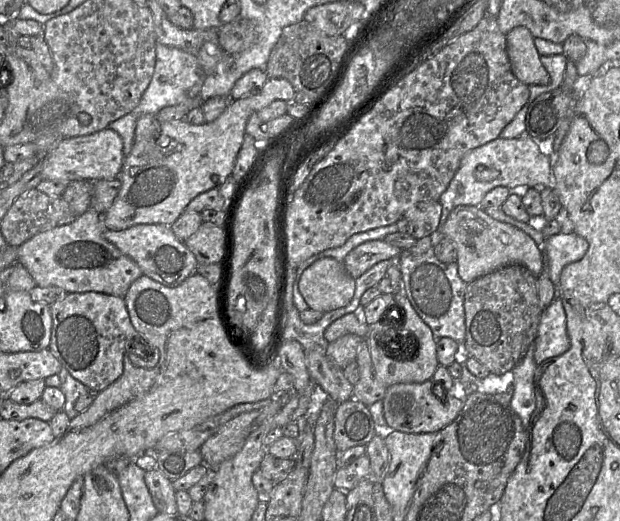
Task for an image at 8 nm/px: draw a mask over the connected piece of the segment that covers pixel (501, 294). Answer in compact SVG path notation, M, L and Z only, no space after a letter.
M519 264L508 265L479 277L466 287L464 311L466 334L461 353L474 357L495 375L512 371L522 358L522 345L527 331L532 324L540 323L543 310L538 298L537 277Z

